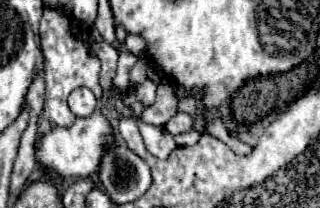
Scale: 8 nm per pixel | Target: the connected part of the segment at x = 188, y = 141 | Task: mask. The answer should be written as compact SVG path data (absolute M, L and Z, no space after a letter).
M191 130L174 136L177 146L191 146L198 142L201 134L197 130Z

